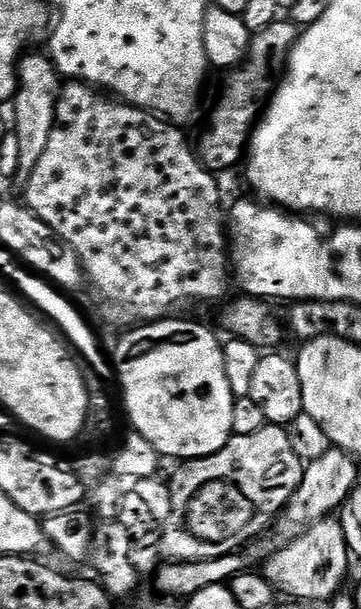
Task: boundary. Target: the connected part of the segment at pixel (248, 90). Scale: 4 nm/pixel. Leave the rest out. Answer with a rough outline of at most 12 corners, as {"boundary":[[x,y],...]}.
{"boundary":[[298,27],[255,31],[194,146],[207,170],[241,165]]}

